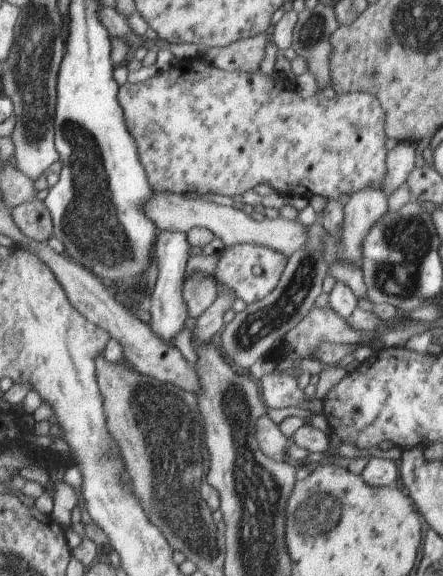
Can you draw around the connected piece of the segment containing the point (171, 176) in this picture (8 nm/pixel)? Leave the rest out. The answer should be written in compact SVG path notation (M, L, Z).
M206 59L179 60L171 70L156 75L145 82L131 84L127 81L120 87L119 100L124 111L124 121L127 121L128 129L132 129L132 135L140 143L140 157L144 161L144 167L148 169L147 176L151 186L159 192L176 192L177 194L186 194L188 192L198 192L200 195L206 193L217 193L226 195L226 197L240 197L244 192L251 191L256 184L266 182L280 196L288 197L292 193L297 193L307 199L312 196L322 196L323 198L340 197L342 193L350 195L352 192L360 191L368 186L378 186L382 183L384 175L384 132L382 131L382 117L386 117L374 99L373 94L364 92L336 93L331 100L326 100L323 96L315 93L308 99L298 99L294 93L292 85L288 80L276 79L274 73L267 77L262 77L260 72L241 72L221 70L213 66Z

